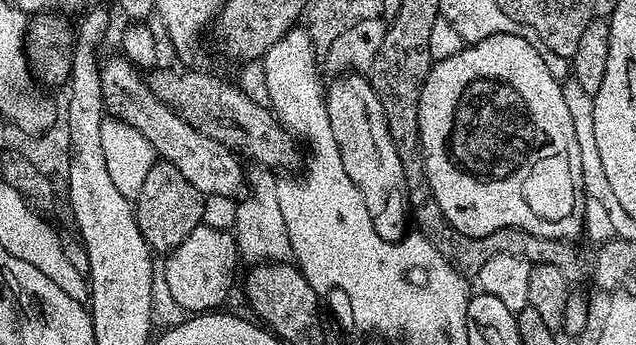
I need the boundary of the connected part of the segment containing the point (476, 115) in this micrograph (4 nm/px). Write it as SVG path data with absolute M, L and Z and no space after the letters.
M525 34L520 35L493 35L492 37L484 37L484 41L476 41L475 43L463 46L463 51L458 51L455 55L450 55L447 59L442 59L431 66L428 77L424 81L424 89L420 93L420 141L422 142L422 156L424 157L424 165L426 166L426 176L428 177L428 185L432 189L432 193L436 197L436 205L440 205L440 209L444 212L445 217L454 228L460 233L464 233L468 237L484 237L488 233L496 233L496 229L504 229L505 227L518 227L521 231L527 231L533 235L539 235L540 237L552 237L553 239L564 239L567 241L577 240L577 235L582 231L582 222L586 219L586 205L588 206L588 198L585 193L584 178L581 173L581 159L578 156L580 151L579 145L576 143L576 132L572 125L572 118L566 115L568 108L564 103L564 93L562 92L562 83L560 79L550 72L550 67L546 64L547 56L543 54L537 46L533 47L532 44L526 40Z

